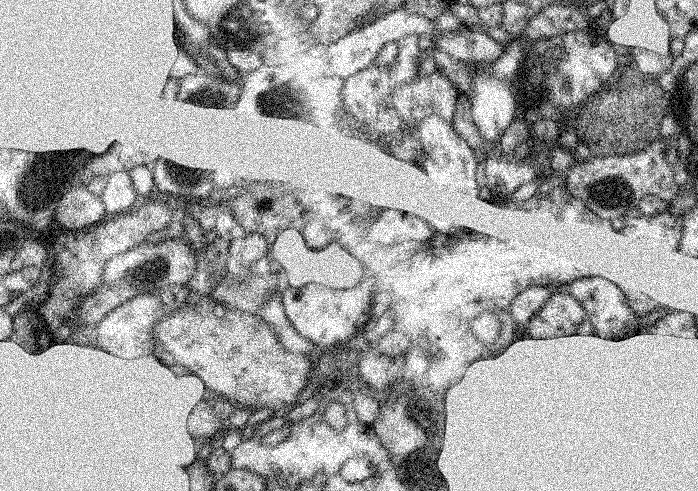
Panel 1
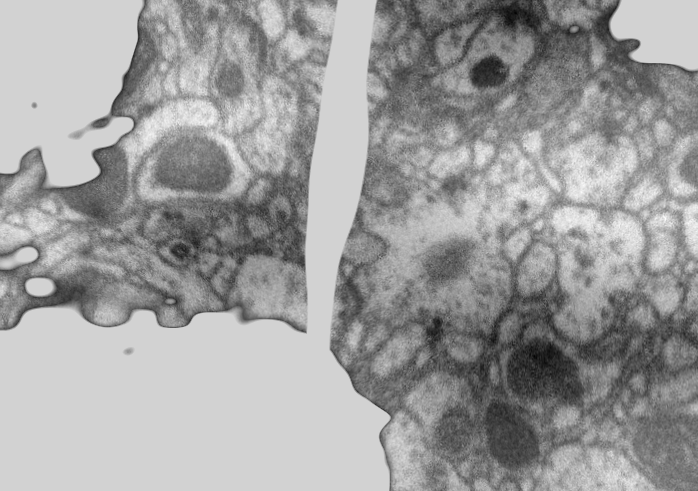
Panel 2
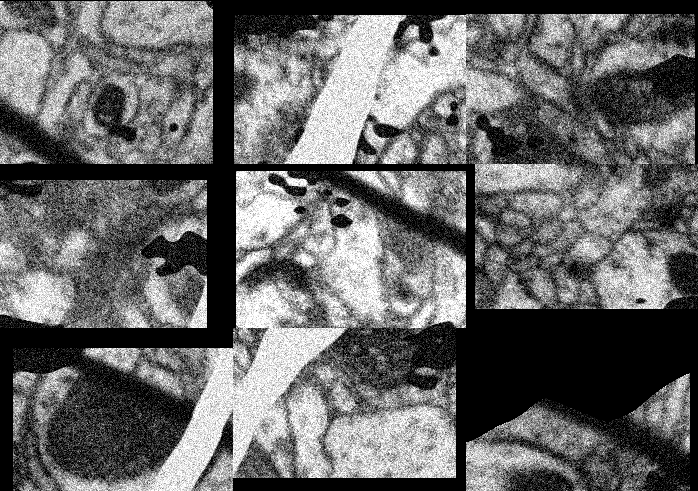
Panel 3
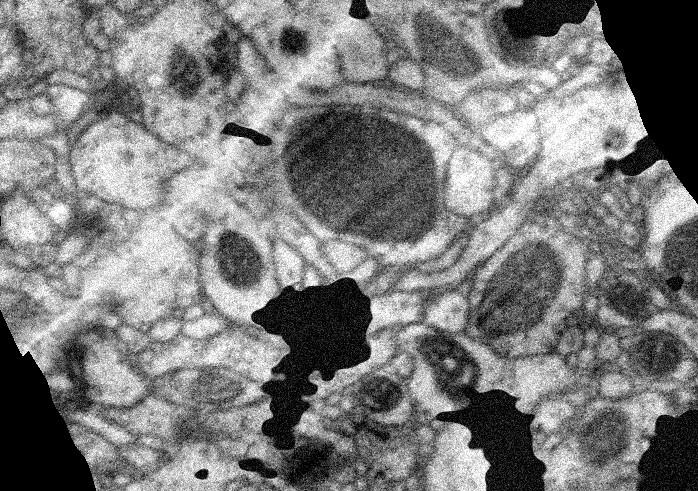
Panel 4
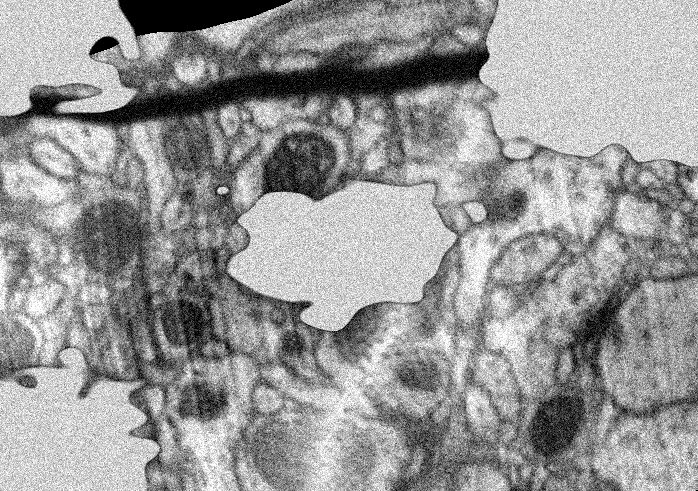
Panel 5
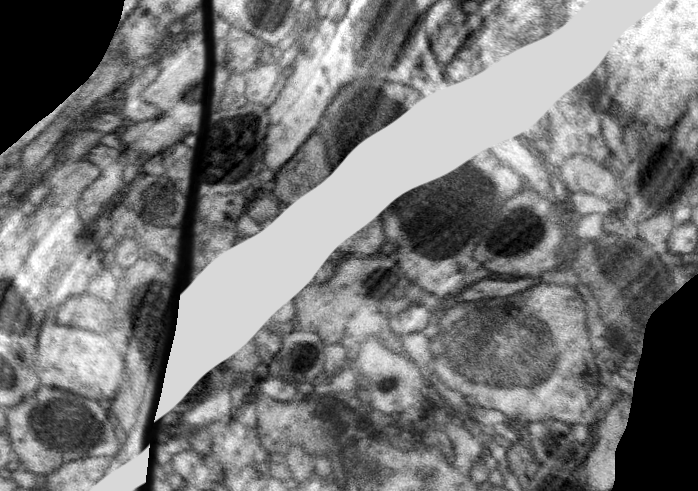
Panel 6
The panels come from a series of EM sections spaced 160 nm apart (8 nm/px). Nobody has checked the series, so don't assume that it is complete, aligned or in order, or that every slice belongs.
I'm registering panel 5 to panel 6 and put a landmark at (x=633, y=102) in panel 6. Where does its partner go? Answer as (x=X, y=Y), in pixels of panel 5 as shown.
(x=595, y=356)

